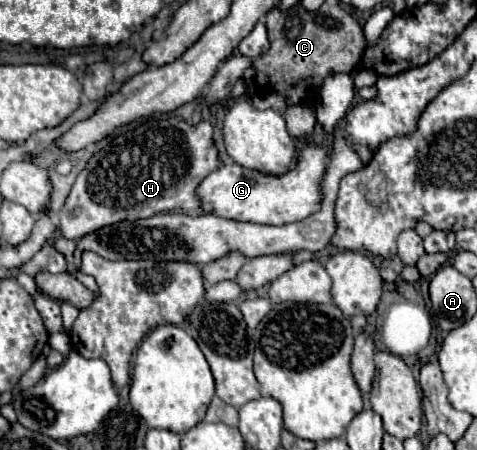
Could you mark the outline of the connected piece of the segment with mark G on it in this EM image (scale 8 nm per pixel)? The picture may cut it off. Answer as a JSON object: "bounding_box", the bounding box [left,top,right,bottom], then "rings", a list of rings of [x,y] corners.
{"bounding_box":[196,144,328,224],"rings":[[[308,144],[300,156],[294,170],[284,176],[264,176],[262,172],[242,168],[238,164],[220,166],[216,172],[208,174],[196,188],[196,196],[206,214],[214,214],[220,218],[240,220],[240,222],[256,222],[256,224],[290,224],[302,220],[320,208],[320,180],[324,176],[328,162],[326,148],[320,144]]]}

